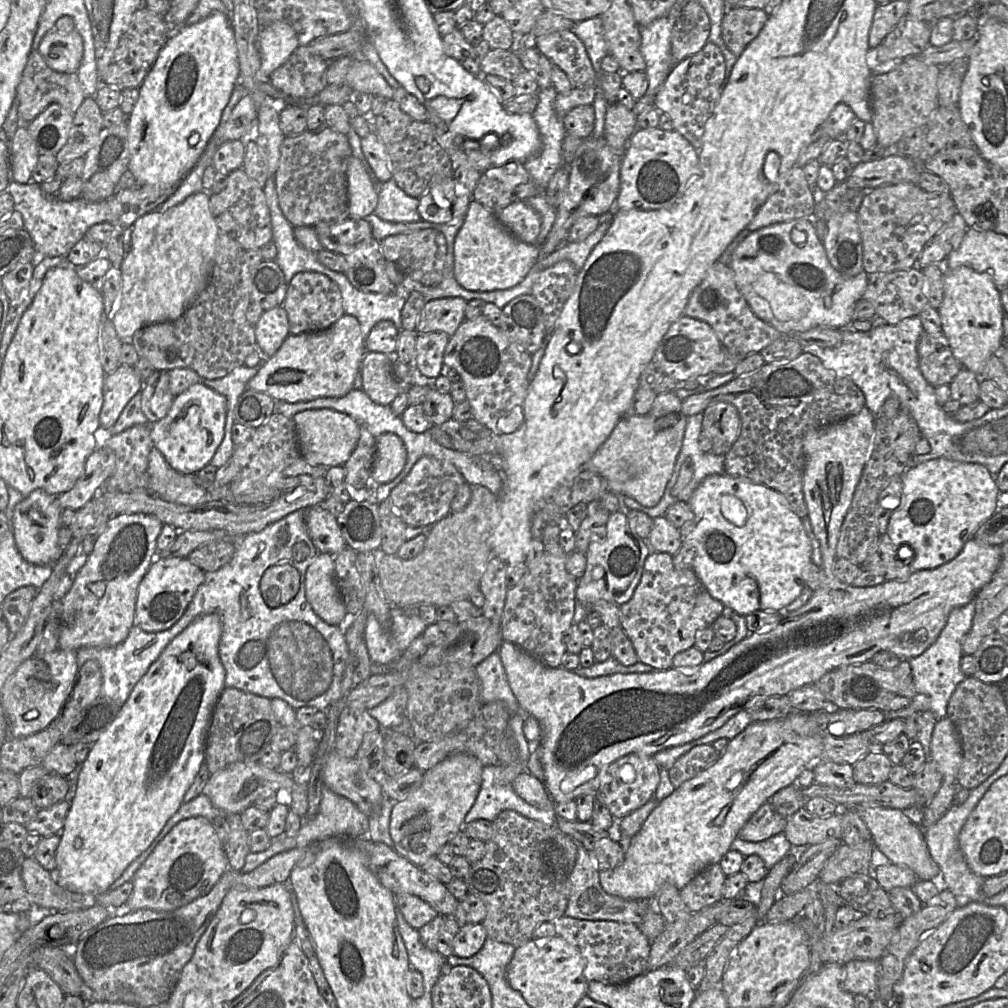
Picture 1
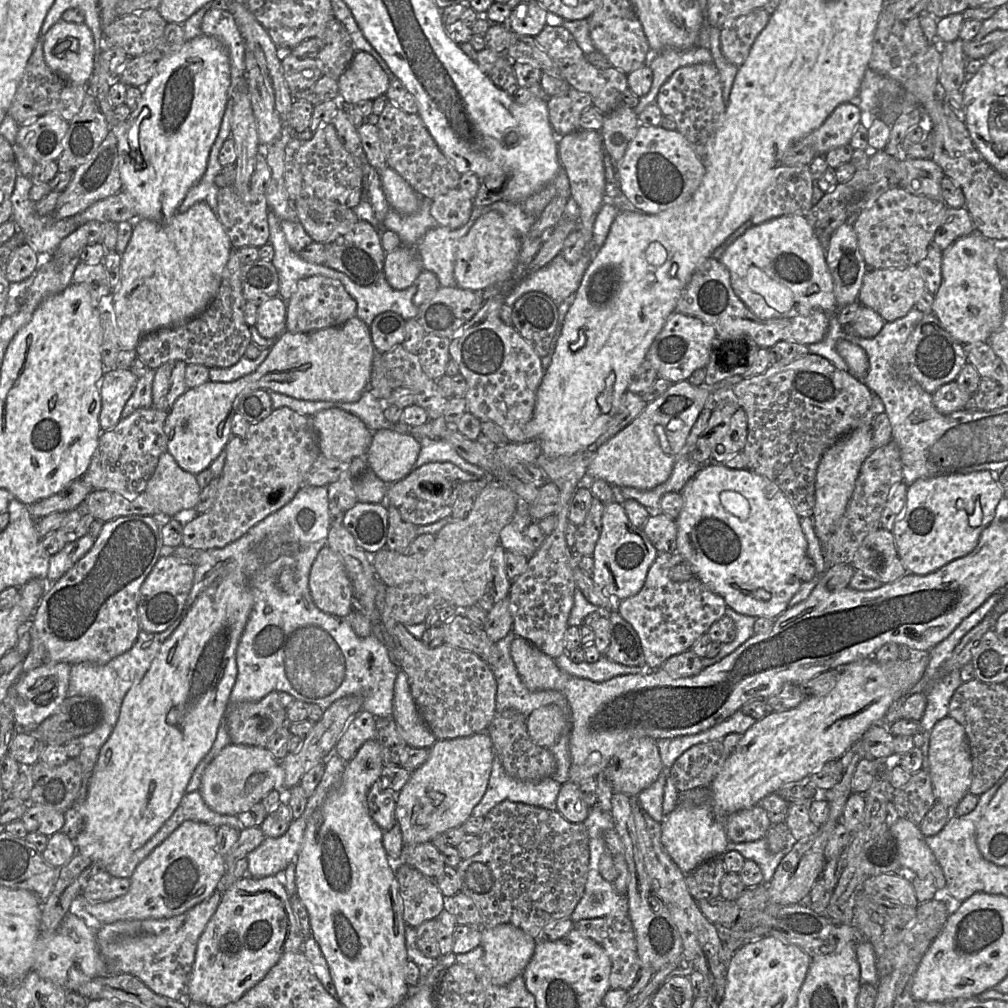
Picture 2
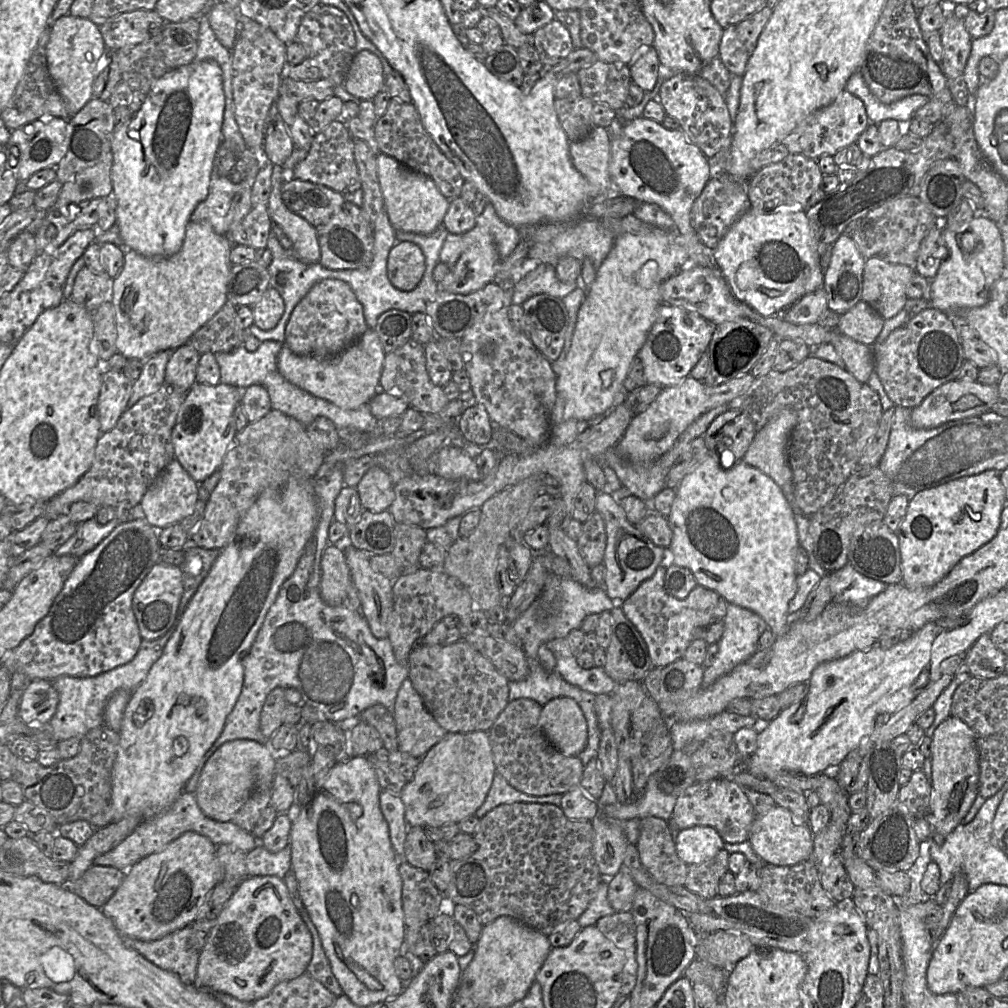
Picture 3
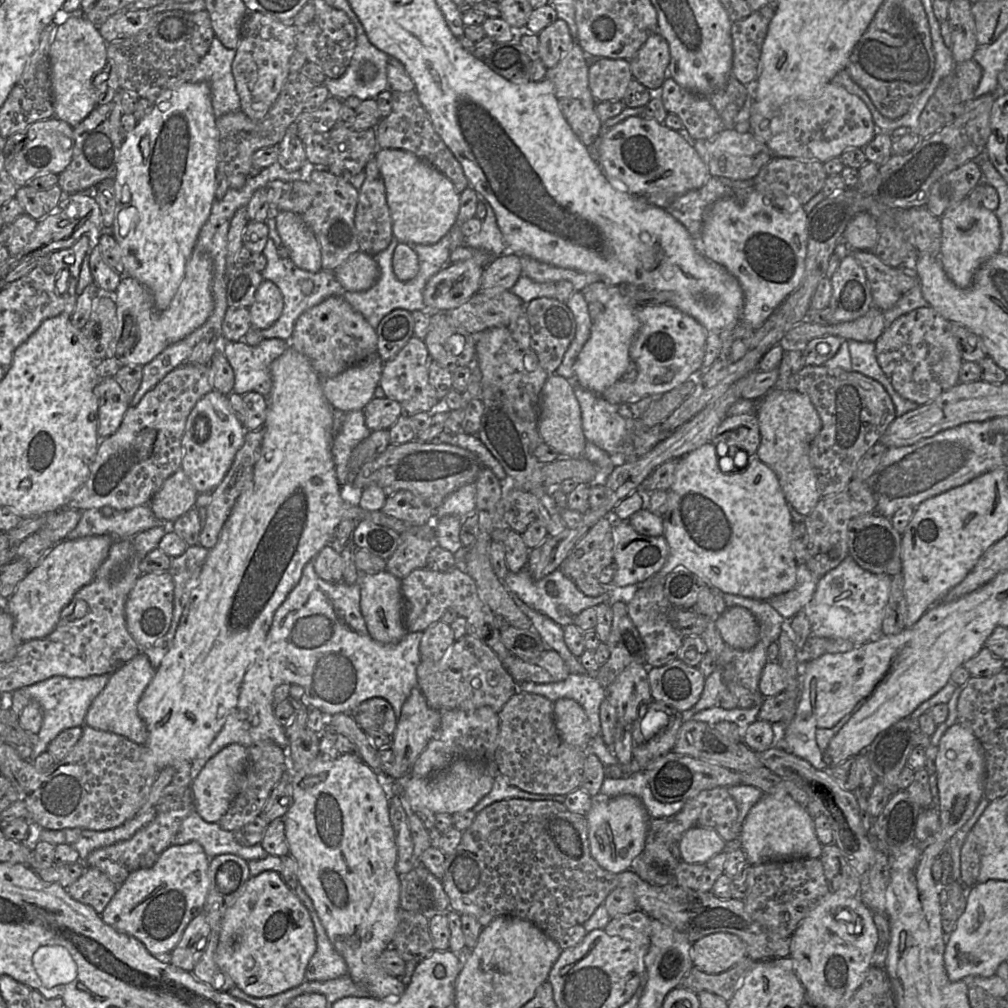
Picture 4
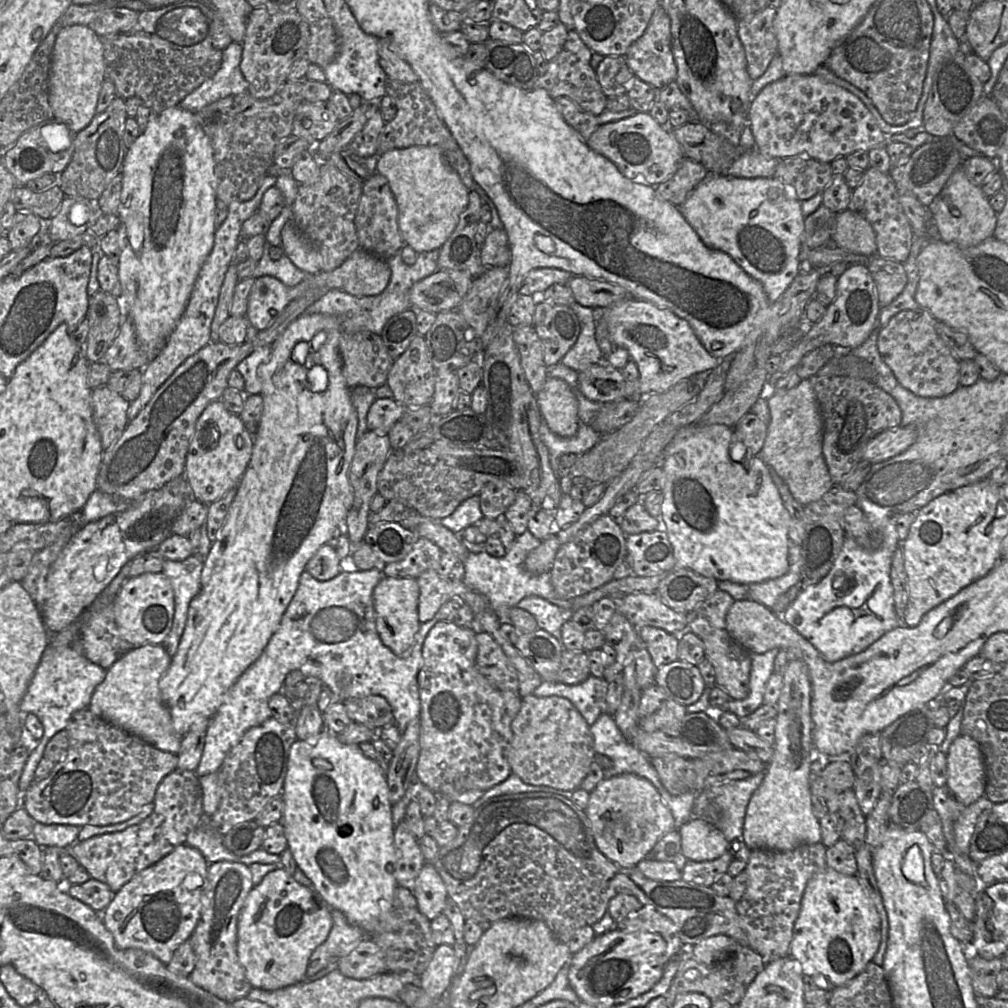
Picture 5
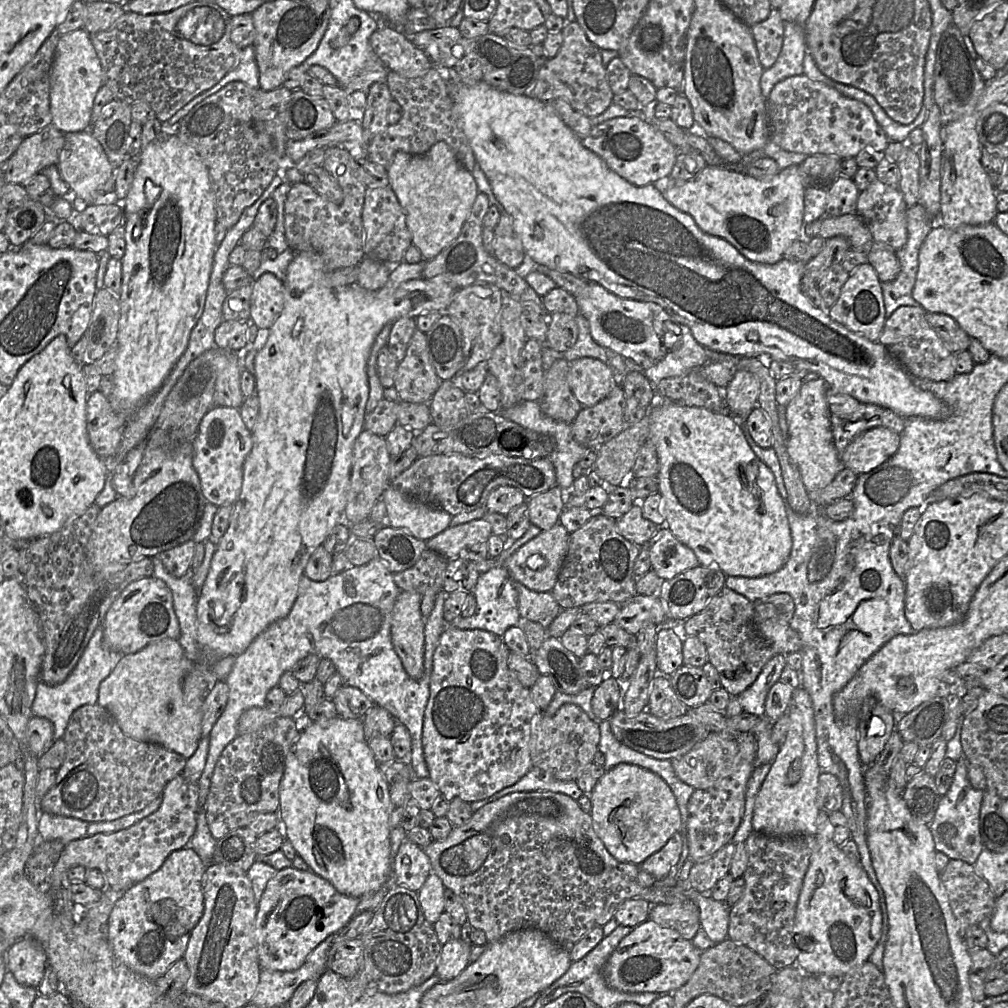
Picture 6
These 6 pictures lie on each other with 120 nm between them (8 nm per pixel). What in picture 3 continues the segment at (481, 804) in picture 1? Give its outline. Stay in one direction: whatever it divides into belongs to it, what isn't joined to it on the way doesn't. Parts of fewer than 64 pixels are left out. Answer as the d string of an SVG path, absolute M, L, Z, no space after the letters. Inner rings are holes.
M498 772L495 773L490 790L484 803L475 812L478 819L483 818L489 811L502 804L513 804L517 802L553 804L560 807L562 801L561 794L547 796L533 796L518 791L512 787L505 778Z

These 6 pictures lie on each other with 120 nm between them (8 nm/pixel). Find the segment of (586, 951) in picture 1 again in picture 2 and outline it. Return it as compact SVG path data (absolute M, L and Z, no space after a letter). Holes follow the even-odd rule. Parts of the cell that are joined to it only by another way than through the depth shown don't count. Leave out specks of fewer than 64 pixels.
M629 915L582 919L575 922L573 928L597 942L607 953L611 961L611 972L609 976L611 989L629 990L640 970L635 932Z

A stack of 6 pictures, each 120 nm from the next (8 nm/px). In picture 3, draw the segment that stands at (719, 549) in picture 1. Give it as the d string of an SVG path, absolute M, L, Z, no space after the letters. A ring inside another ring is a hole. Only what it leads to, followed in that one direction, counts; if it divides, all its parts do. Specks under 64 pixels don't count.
M708 450L708 455L704 461L694 471L687 474L674 490L676 496L672 503L670 513L666 516L670 529L672 530L672 539L668 547L673 555L673 562L671 564L688 568L694 575L698 585L714 590L727 603L740 606L758 614L766 622L767 629L770 629L775 637L784 635L788 630L788 604L797 591L795 561L799 541L794 519L795 513L785 499L781 488L769 476L743 461L738 461L729 469L722 468L721 458L718 461Z

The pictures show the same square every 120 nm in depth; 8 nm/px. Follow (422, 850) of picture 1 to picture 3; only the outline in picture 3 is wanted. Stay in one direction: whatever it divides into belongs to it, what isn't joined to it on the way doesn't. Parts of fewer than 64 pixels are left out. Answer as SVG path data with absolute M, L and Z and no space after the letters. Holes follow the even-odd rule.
M488 731L446 733L421 758L414 776L400 793L408 826L440 828L473 816L484 803L495 773Z

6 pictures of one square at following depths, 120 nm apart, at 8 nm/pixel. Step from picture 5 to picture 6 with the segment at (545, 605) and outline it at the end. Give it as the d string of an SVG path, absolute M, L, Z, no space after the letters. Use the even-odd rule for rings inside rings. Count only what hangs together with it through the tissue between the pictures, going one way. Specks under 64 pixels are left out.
M518 582L514 585L518 595L518 611L521 619L538 622L547 629L562 610L551 593L532 591Z

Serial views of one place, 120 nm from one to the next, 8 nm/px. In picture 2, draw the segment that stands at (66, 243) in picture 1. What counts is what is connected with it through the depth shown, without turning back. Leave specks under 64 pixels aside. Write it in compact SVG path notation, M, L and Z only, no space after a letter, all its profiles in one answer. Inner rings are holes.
M21 174L16 176L12 202L11 219L16 231L24 235L27 243L37 254L52 255L61 241L74 232L77 227L73 217L56 219L51 214L39 215L35 210L35 202L29 197L33 185L30 178Z

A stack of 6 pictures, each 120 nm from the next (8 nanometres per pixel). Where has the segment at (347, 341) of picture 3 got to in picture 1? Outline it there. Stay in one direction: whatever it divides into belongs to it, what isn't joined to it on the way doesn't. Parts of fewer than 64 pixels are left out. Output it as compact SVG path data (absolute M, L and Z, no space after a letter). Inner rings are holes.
M318 272L295 274L288 284L283 307L287 312L290 334L294 335L326 330L345 314L339 286Z

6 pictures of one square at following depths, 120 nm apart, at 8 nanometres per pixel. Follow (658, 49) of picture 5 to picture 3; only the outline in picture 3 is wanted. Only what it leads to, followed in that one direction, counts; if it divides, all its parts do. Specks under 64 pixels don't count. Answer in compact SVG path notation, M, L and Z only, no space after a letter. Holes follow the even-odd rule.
M653 45L643 49L629 65L632 81L643 91L651 92L658 81L660 64Z

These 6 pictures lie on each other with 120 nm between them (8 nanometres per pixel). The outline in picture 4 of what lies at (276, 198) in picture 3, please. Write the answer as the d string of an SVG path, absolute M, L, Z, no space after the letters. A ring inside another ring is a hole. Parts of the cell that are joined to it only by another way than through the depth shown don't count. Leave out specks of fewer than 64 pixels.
M275 211L276 229L289 258L303 270L318 272L322 269L319 242L302 216L290 211Z

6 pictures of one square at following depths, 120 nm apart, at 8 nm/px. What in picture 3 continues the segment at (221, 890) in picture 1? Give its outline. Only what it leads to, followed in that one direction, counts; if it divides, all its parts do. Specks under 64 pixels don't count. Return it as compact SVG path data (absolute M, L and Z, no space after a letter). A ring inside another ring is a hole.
M189 924L156 940L124 937L124 942L159 968L177 974L183 983L194 984L200 953L189 947L191 932Z

